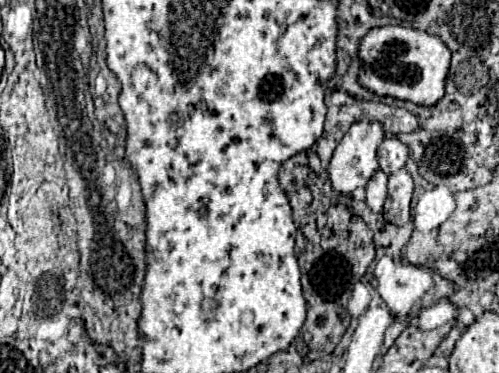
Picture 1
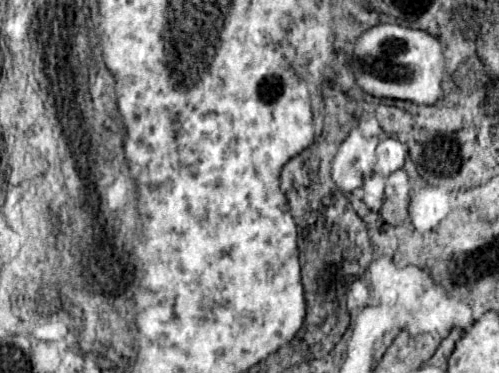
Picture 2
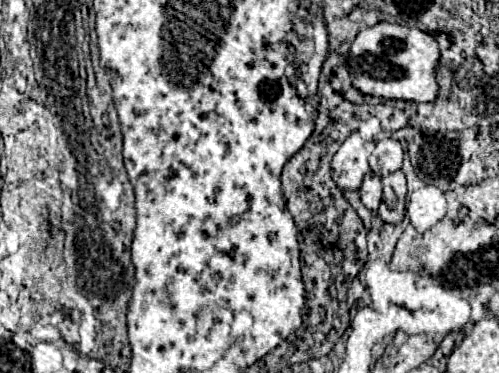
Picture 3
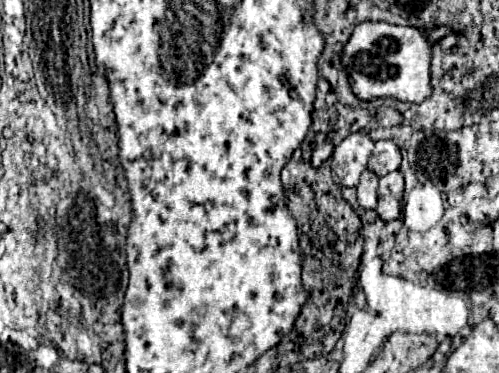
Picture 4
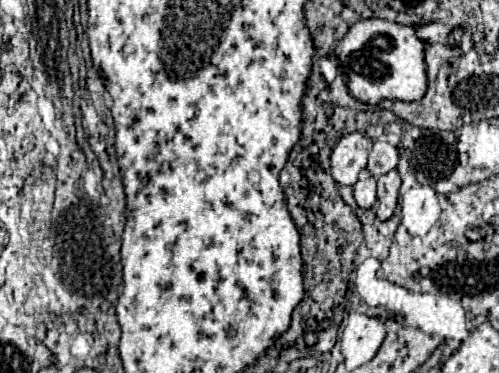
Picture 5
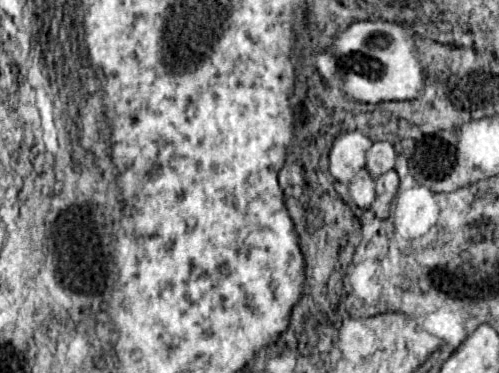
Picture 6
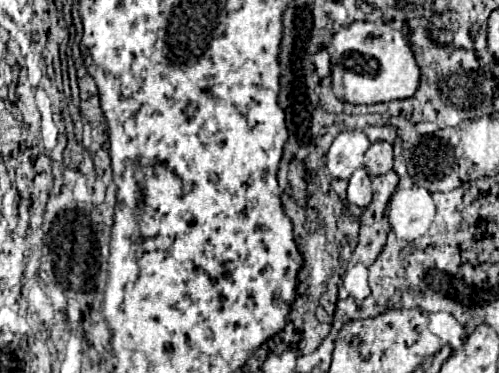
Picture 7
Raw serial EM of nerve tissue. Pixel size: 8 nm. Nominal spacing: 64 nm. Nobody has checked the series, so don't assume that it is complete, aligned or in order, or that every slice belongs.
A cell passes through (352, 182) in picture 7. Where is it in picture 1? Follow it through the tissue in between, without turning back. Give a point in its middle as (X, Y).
(377, 189)

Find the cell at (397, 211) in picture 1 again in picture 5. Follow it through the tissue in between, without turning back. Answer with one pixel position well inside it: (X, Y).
(388, 187)

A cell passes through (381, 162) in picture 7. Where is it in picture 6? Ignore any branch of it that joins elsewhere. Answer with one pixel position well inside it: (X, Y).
(381, 158)

